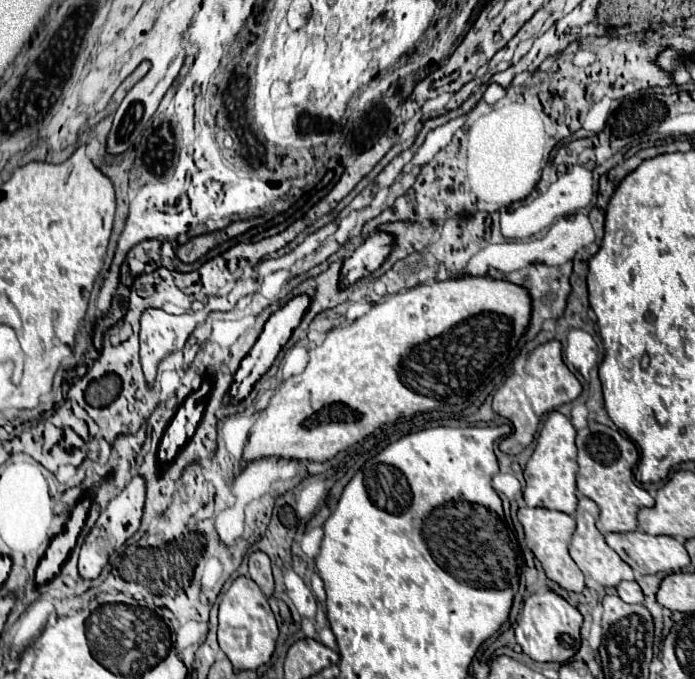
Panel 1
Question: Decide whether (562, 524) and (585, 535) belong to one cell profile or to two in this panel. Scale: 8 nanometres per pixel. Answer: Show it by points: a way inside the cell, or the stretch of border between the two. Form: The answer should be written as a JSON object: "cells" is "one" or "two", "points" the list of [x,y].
{"cells":"two","points":[[574,516],[577,526],[569,545],[569,553],[572,560],[576,562],[578,568],[580,568],[582,574],[587,579]]}

